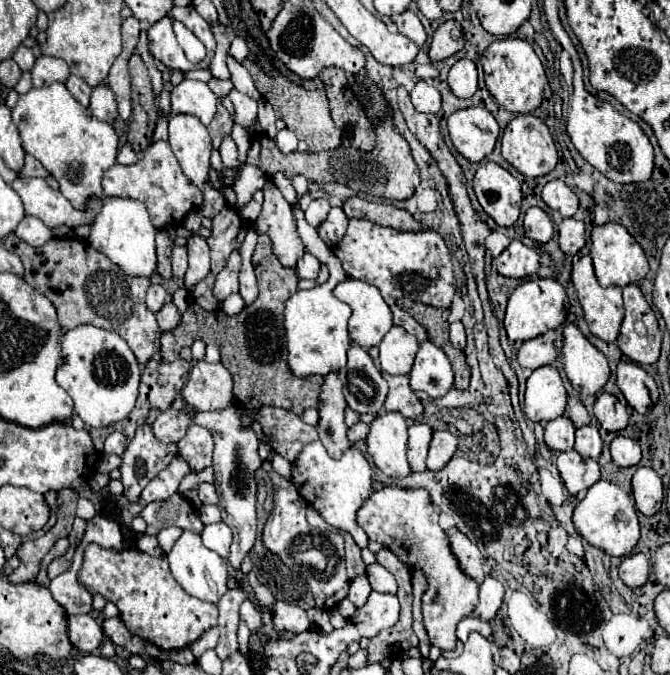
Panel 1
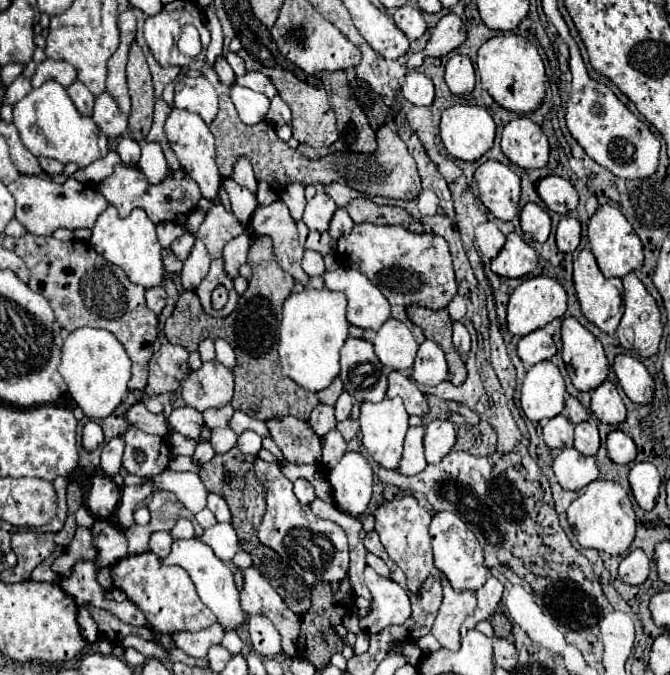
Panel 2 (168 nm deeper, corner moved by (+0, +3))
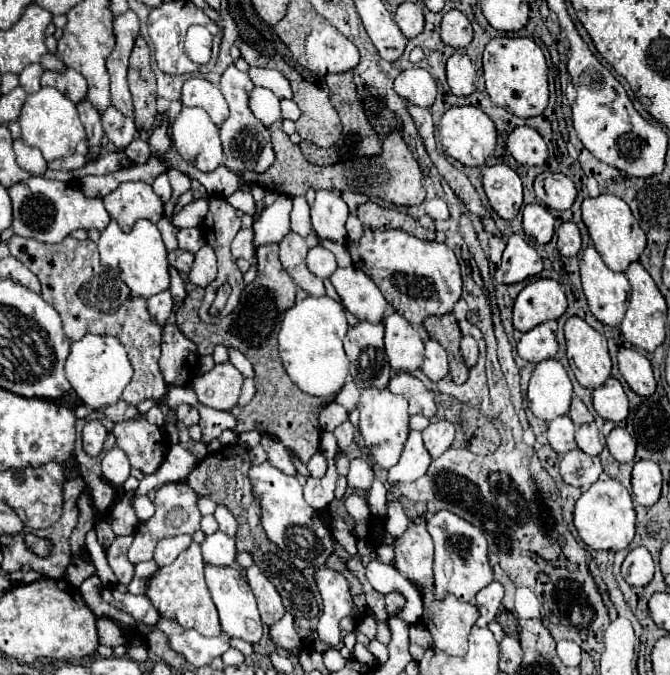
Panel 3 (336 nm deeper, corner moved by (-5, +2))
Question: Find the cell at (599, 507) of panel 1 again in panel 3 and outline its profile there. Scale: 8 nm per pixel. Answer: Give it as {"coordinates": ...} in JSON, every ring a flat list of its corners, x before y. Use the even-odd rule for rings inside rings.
{"coordinates":[[612,478,596,480,586,492,582,492,582,496,576,502,574,526,580,538,594,550,624,550,632,542,636,528,636,512,628,490]]}

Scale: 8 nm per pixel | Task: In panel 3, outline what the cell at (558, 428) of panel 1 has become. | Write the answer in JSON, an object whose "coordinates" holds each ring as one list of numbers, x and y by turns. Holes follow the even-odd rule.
{"coordinates":[[558,416,556,420,552,420,548,426,548,442,550,442,552,450,558,454,576,450,578,448,574,442,576,430,578,430,578,426,568,416]]}

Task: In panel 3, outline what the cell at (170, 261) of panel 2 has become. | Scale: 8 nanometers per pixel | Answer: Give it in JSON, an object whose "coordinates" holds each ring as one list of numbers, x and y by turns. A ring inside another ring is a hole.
{"coordinates":[[178,248,178,250,168,252,168,260,170,260,170,264,172,264,178,272,188,274,188,272,190,272,190,268,192,268,192,262,194,262,194,254]]}

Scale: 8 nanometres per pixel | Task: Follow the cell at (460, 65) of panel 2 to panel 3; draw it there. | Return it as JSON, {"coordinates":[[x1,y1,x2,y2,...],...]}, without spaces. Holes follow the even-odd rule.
{"coordinates":[[452,54,446,62,446,82,456,96,470,96,476,90,476,68,466,54]]}

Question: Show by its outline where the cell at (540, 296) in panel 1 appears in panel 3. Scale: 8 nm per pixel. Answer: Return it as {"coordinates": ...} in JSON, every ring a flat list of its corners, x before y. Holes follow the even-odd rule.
{"coordinates":[[534,280,514,302,514,328,528,332,542,322,558,320,566,312,566,306,566,294,556,280]]}

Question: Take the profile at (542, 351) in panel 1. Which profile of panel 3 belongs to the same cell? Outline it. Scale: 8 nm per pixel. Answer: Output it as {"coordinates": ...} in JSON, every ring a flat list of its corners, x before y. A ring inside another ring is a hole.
{"coordinates":[[544,322,544,324,524,332,518,342,520,358,534,362,534,364,554,358,558,352,558,342,556,342,554,330,556,330,556,322]]}

